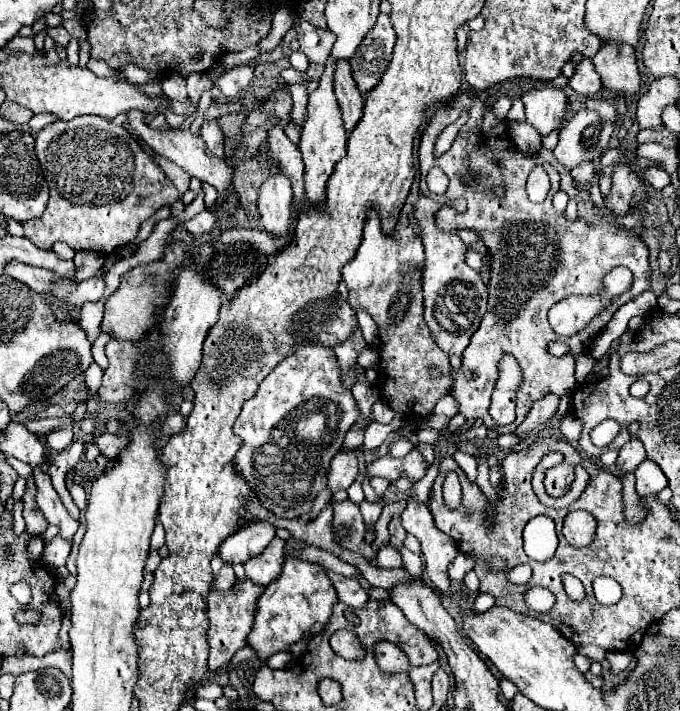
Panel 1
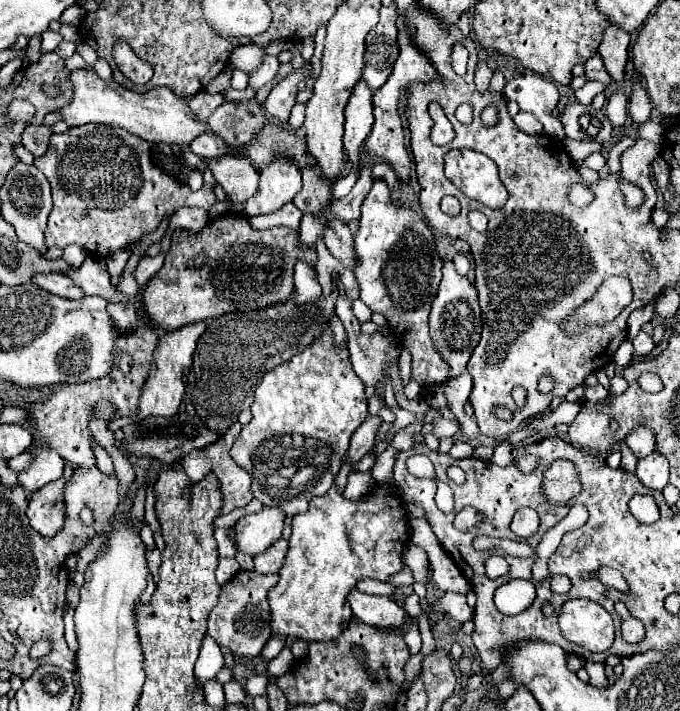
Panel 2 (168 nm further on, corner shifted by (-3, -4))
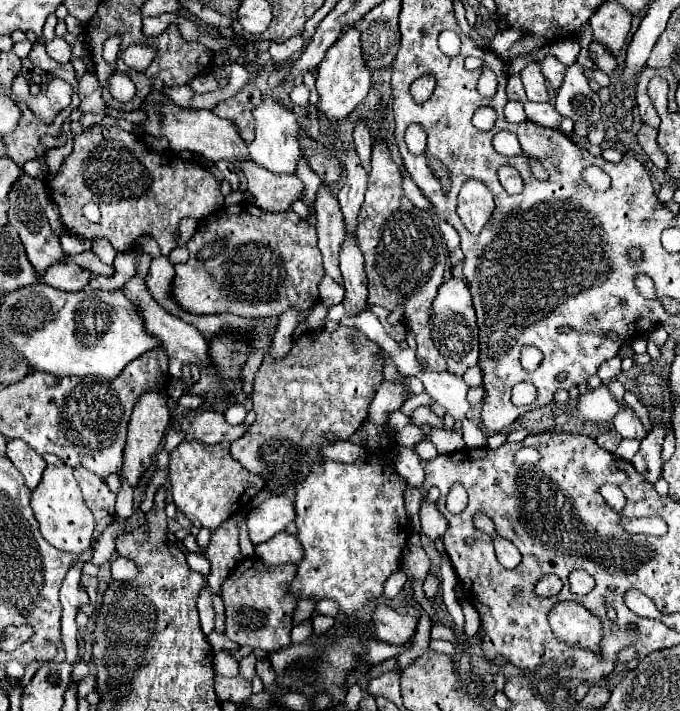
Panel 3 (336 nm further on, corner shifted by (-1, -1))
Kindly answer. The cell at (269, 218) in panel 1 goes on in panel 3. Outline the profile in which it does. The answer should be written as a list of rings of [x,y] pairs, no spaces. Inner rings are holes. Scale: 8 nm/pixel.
[[[262,98],[262,102],[254,108],[254,124],[256,124],[256,138],[248,146],[252,160],[274,172],[274,174],[294,174],[296,162],[300,160],[300,146],[298,146],[298,122],[292,110],[288,110],[282,102],[274,98]]]

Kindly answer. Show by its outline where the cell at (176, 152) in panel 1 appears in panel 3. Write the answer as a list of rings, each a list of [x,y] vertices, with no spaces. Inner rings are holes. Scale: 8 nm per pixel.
[[[254,162],[240,164],[248,178],[248,188],[254,192],[254,204],[266,212],[286,212],[304,196],[304,184],[294,174],[272,174]]]

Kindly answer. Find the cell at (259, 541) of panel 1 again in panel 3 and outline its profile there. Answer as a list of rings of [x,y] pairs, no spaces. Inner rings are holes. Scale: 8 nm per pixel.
[[[270,496],[248,514],[250,540],[254,544],[262,544],[270,540],[276,532],[284,532],[286,526],[294,522],[294,518],[294,502],[288,496]]]

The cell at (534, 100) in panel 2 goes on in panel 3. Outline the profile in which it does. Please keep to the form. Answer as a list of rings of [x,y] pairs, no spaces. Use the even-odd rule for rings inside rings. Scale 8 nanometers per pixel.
[[[530,62],[522,72],[522,82],[524,90],[530,102],[548,102],[548,88],[546,88],[546,78],[538,66],[538,62]]]

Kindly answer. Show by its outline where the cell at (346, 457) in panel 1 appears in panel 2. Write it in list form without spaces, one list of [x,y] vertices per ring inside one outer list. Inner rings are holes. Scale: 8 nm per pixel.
[[[368,415],[366,421],[354,431],[354,435],[352,435],[352,439],[350,439],[348,453],[346,453],[346,457],[348,457],[350,463],[358,463],[358,461],[372,449],[374,437],[376,437],[376,431],[378,431],[380,423],[382,423],[382,421],[380,421],[378,415],[376,415],[376,417]]]

